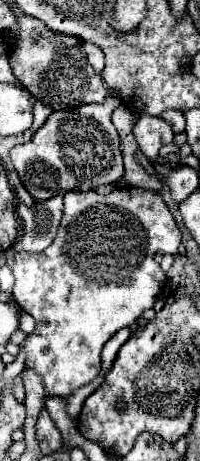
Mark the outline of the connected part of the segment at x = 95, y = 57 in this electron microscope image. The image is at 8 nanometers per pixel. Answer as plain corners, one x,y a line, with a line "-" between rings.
81,42
79,46
81,46
81,52
87,54
87,60
95,68
95,72
101,74
101,70
103,70
103,52
99,48
95,48
93,44
87,44
87,42

